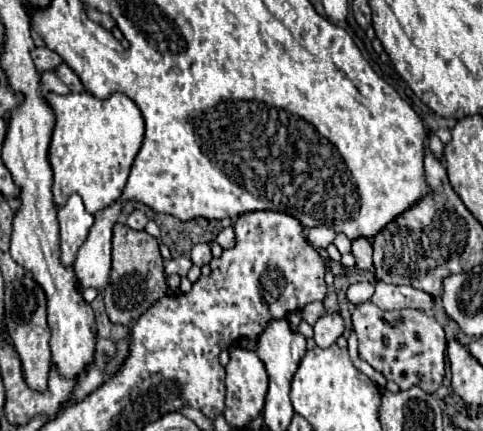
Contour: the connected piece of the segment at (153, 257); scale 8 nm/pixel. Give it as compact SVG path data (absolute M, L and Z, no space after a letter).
M117 224L113 230L113 268L109 284L103 290L109 320L115 324L131 324L133 318L139 318L153 302L163 298L165 292L167 284L159 242L147 232L135 232L125 224Z

